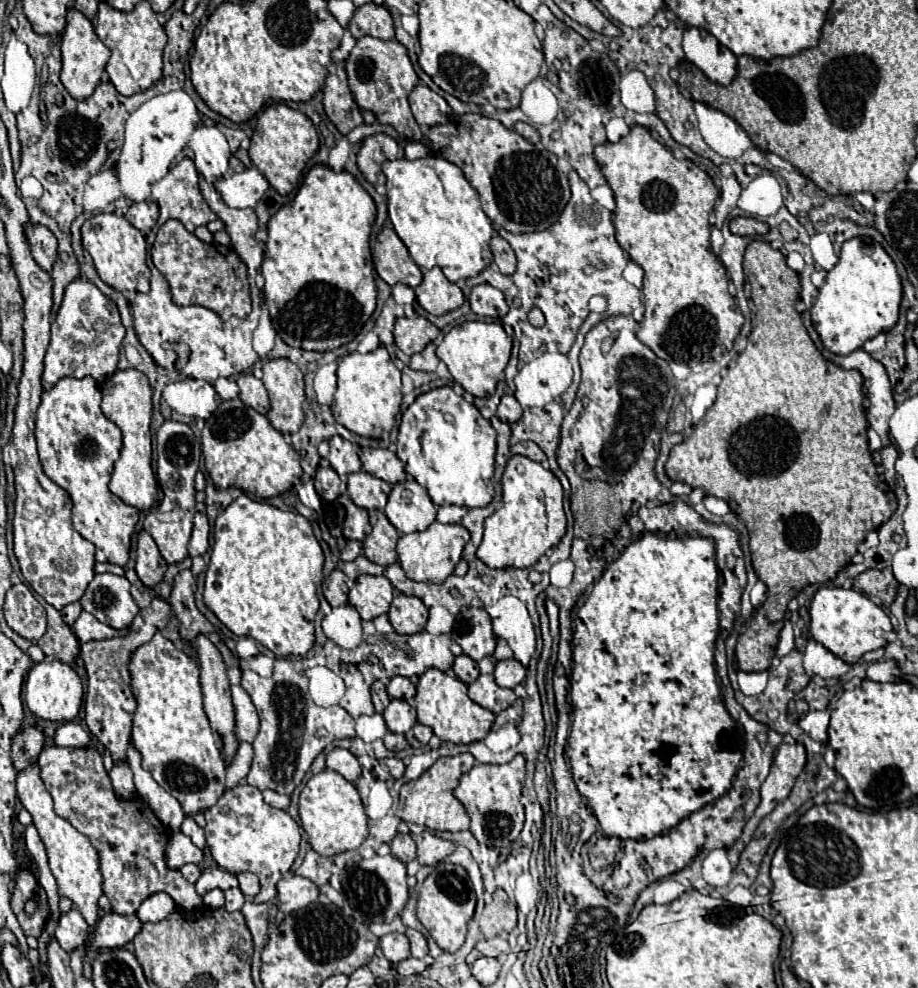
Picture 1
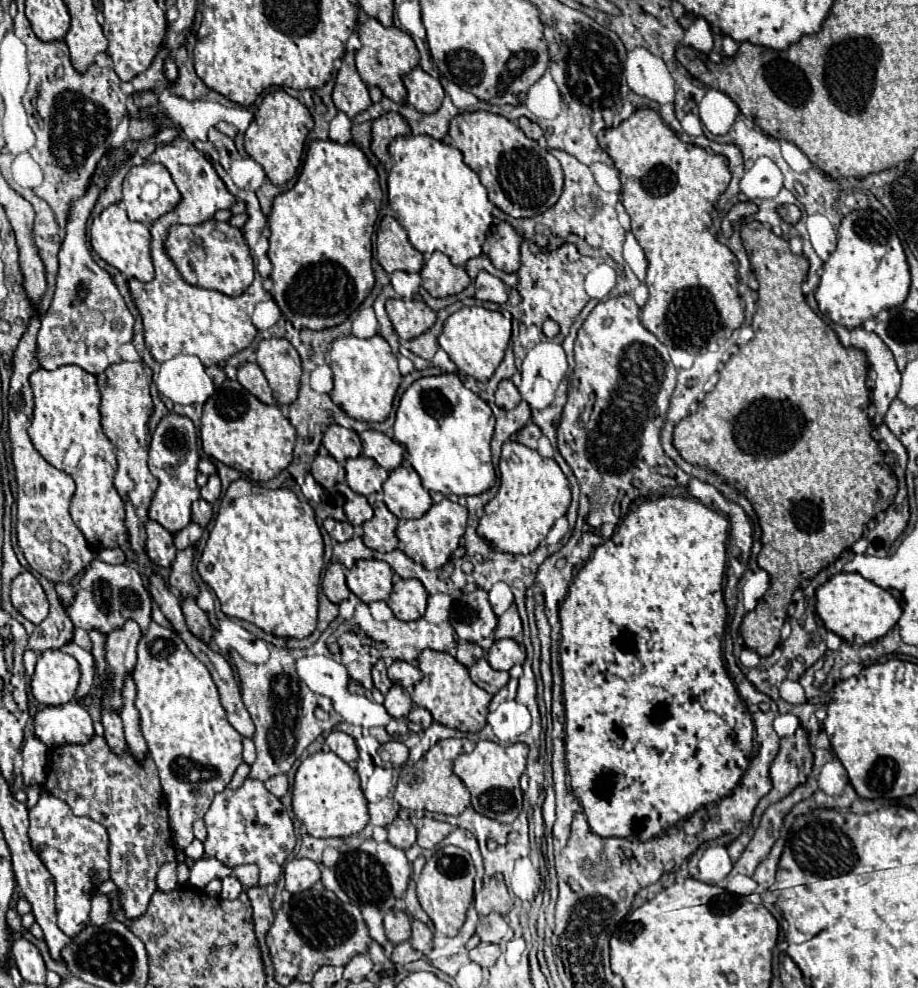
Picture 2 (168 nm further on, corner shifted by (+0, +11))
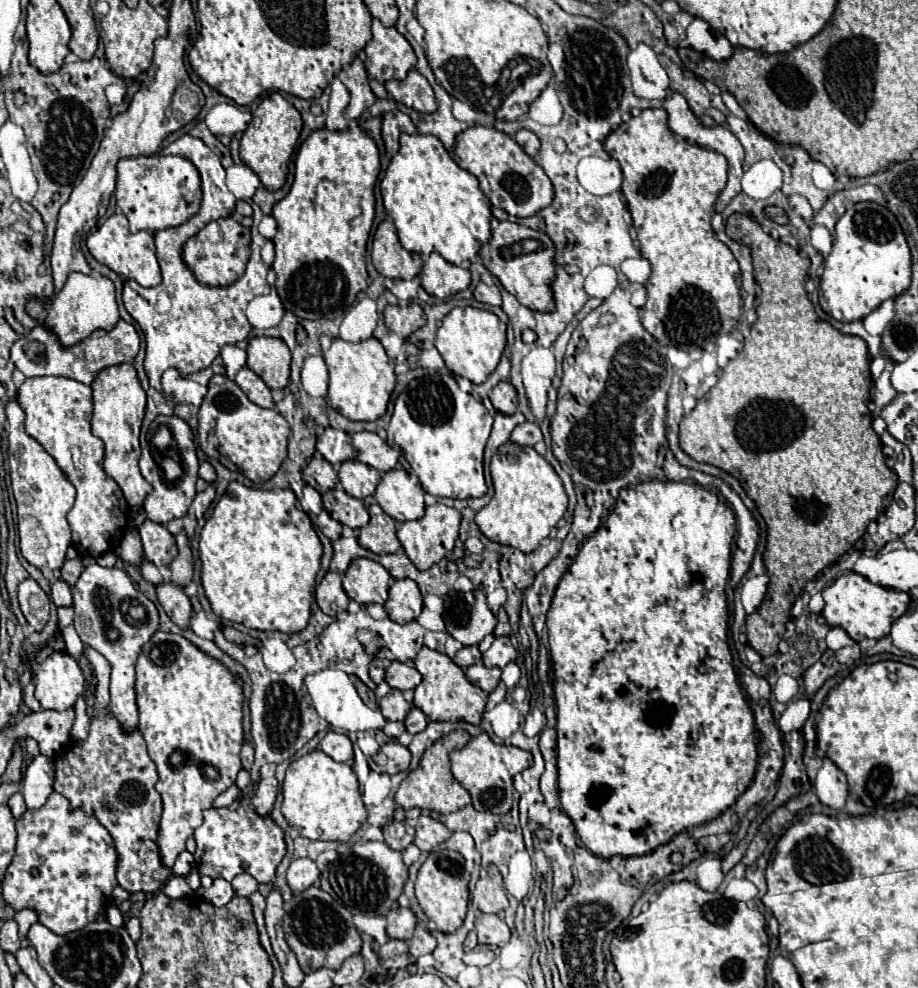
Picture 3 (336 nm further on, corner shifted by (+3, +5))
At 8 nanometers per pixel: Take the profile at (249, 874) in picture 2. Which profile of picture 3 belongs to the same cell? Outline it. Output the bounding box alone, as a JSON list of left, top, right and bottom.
[231,874,259,896]

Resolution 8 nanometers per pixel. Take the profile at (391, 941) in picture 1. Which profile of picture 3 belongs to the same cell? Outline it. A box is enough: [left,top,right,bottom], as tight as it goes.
[387,906,417,940]

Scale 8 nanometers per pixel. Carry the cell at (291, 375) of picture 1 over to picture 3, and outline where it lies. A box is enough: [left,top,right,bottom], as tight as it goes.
[247,338,291,390]

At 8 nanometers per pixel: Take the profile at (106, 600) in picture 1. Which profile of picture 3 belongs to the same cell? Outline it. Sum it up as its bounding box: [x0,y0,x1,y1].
[73,564,159,732]

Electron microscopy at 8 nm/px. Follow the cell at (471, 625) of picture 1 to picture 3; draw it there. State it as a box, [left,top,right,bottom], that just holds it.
[445,590,497,646]

